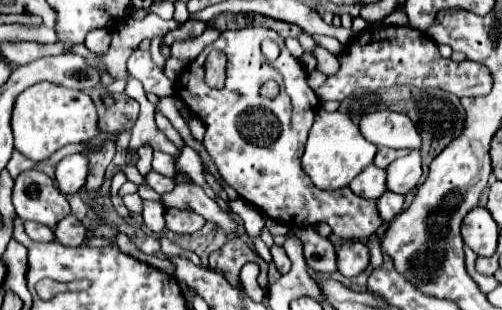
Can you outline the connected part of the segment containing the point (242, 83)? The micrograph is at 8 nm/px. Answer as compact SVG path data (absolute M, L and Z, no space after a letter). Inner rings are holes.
M266 27L224 31L182 71L180 79L176 79L176 93L190 113L206 125L202 143L218 173L242 199L260 207L268 217L294 227L312 227L324 221L338 237L364 241L382 225L374 199L360 199L348 187L340 191L320 191L302 171L300 157L320 99L308 87L302 63L290 55L284 39L276 31ZM264 39L276 41L282 49L280 57L272 63L268 63L260 51ZM210 49L220 49L228 55L230 67L226 69L226 85L222 89L212 89L202 81L204 59ZM270 79L280 85L280 93L274 99L258 93Z

